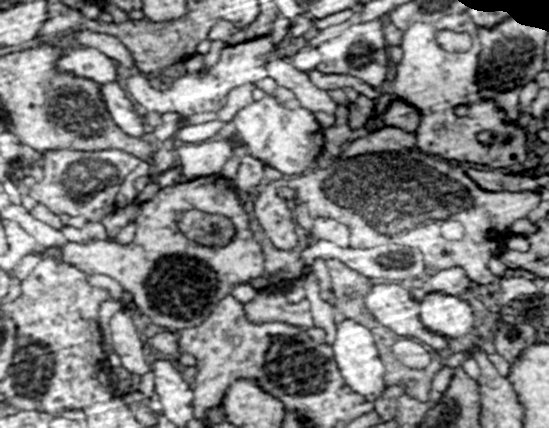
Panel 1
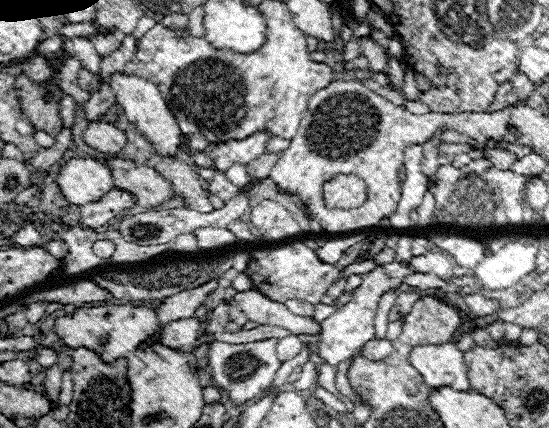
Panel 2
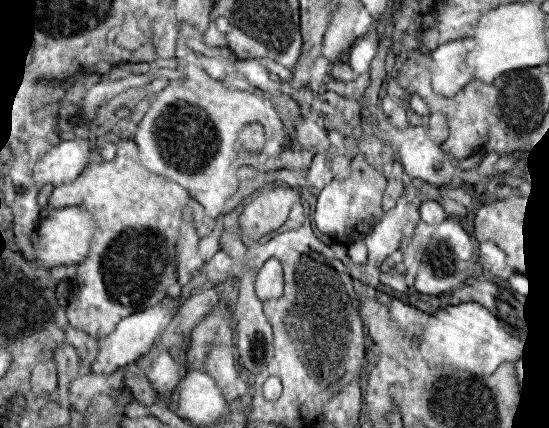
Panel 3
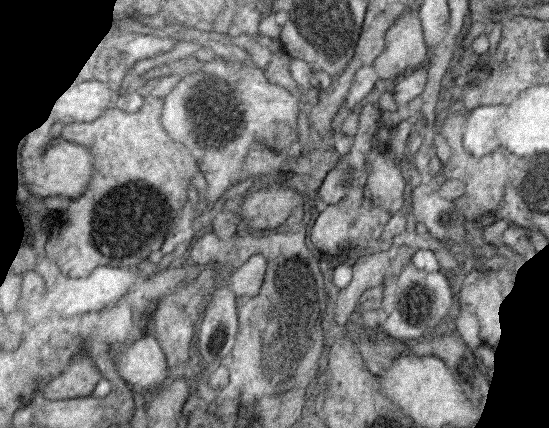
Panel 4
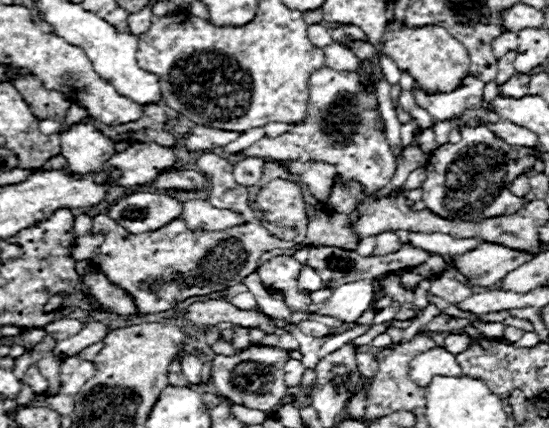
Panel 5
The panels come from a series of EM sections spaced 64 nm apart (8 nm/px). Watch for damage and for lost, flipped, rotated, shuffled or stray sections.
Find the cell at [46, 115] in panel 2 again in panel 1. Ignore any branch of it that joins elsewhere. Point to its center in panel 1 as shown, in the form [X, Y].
[454, 418]

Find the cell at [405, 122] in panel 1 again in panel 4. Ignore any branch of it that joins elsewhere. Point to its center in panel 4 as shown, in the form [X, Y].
[377, 363]

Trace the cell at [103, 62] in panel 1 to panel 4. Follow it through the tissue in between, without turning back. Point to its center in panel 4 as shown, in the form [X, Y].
[435, 12]

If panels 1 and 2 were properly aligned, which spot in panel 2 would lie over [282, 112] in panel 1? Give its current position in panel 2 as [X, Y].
[296, 293]

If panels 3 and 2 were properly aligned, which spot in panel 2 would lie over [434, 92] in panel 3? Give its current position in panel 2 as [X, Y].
[409, 343]

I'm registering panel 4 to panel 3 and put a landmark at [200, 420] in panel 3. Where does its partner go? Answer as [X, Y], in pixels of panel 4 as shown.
[140, 387]

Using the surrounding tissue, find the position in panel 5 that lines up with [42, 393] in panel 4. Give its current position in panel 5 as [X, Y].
[17, 74]

